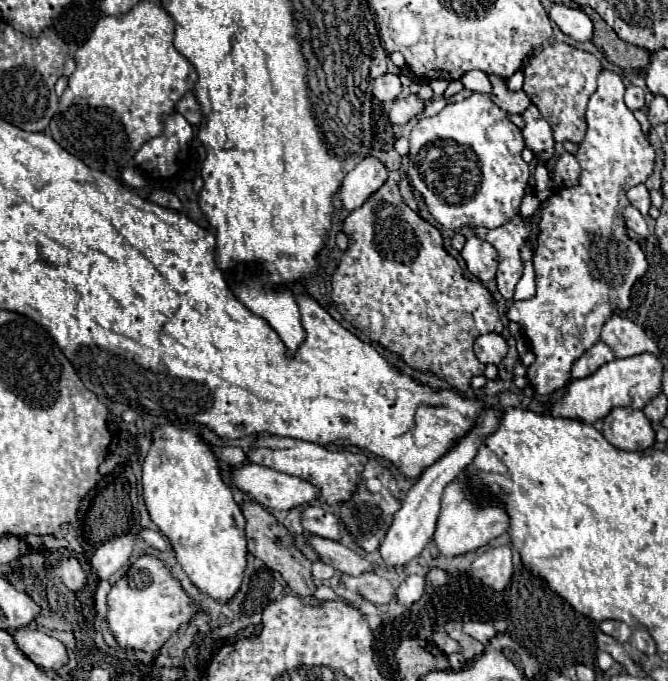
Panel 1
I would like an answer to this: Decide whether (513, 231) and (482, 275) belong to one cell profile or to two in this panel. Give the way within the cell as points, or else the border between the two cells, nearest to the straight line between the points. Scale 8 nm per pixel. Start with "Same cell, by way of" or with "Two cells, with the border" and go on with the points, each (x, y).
Two cells, with the border (470, 234), (485, 240), (489, 245), (493, 246), (493, 249), (497, 250), (499, 264), (495, 279)

